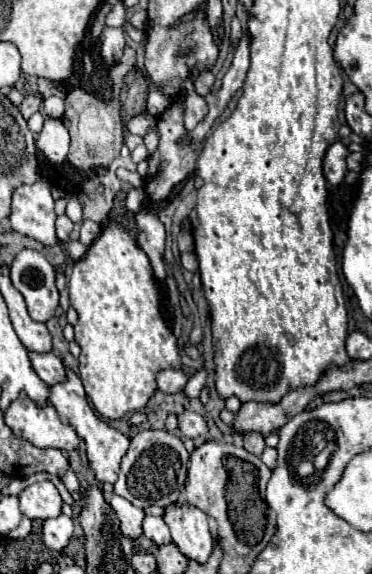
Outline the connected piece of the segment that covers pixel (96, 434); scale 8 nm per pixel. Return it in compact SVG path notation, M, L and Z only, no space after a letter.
M67 369L67 381L51 387L51 405L57 409L59 419L65 425L71 425L75 429L75 433L79 435L79 439L85 441L87 461L89 461L89 467L91 467L95 479L99 483L115 483L119 465L121 465L121 457L127 453L127 447L129 447L129 439L97 417L93 407L87 403L87 395L83 391L83 385L81 385L81 379L77 377L77 373Z

